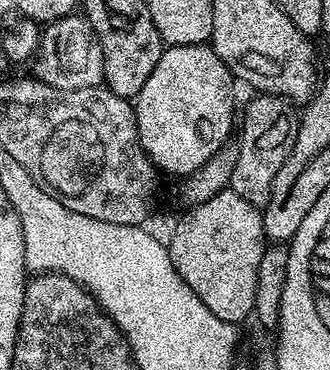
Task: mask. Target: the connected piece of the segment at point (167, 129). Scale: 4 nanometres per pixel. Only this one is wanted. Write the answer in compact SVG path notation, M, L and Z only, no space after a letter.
M211 44L169 45L163 50L142 91L135 97L139 148L158 168L172 177L183 179L198 172L218 150L225 148L232 131L232 72L218 59Z

